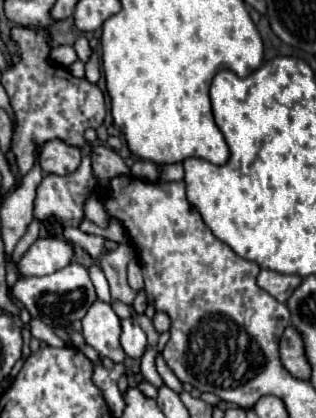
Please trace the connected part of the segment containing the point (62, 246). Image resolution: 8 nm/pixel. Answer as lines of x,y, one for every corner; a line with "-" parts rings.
37,238
19,260
21,276
45,276
67,266
73,258
73,246
61,238

